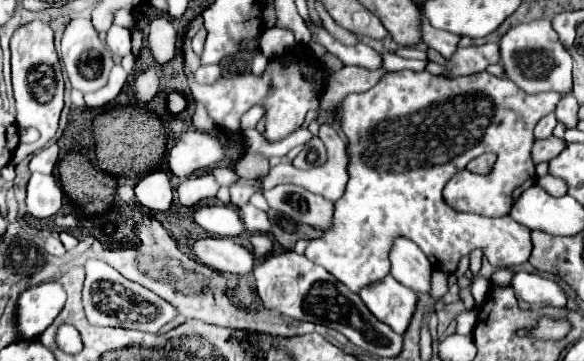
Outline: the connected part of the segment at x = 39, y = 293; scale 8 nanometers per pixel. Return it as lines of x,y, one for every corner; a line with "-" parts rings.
53,280
25,290
17,302
17,328
25,340
39,336
59,316
67,294
63,286

